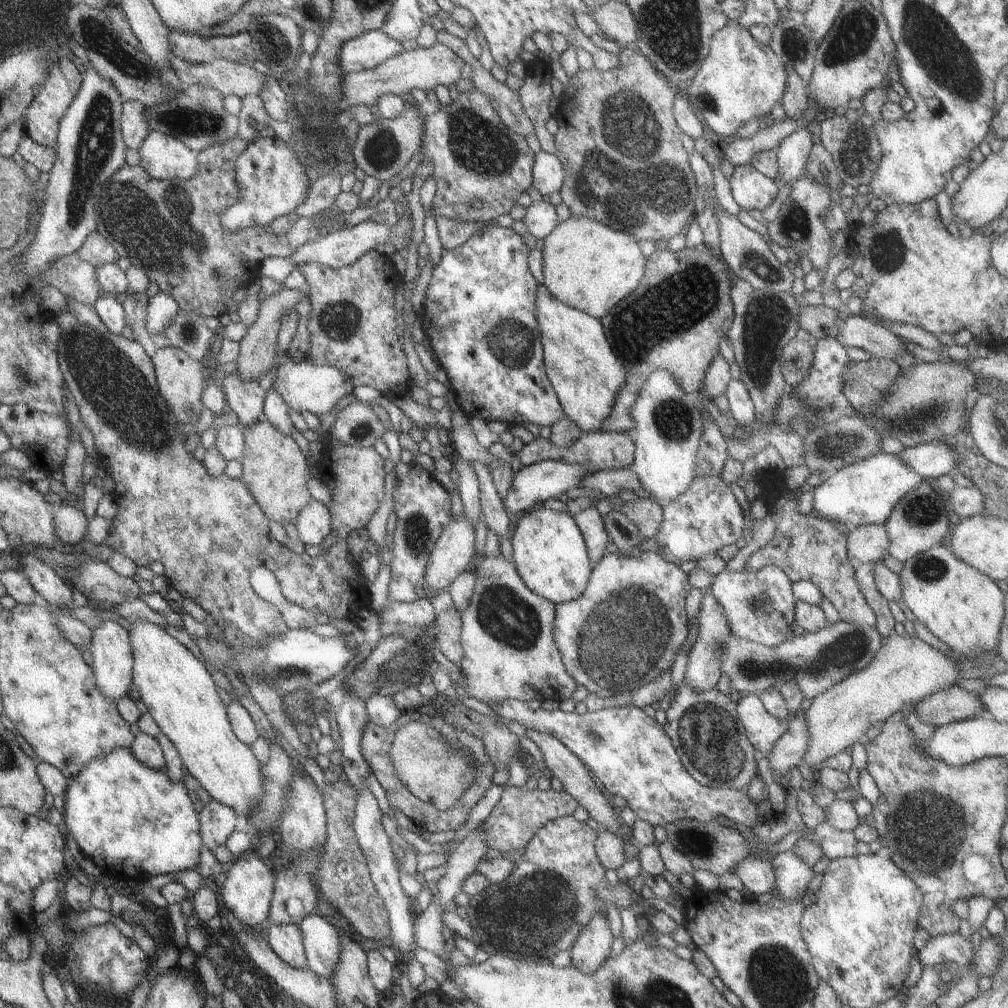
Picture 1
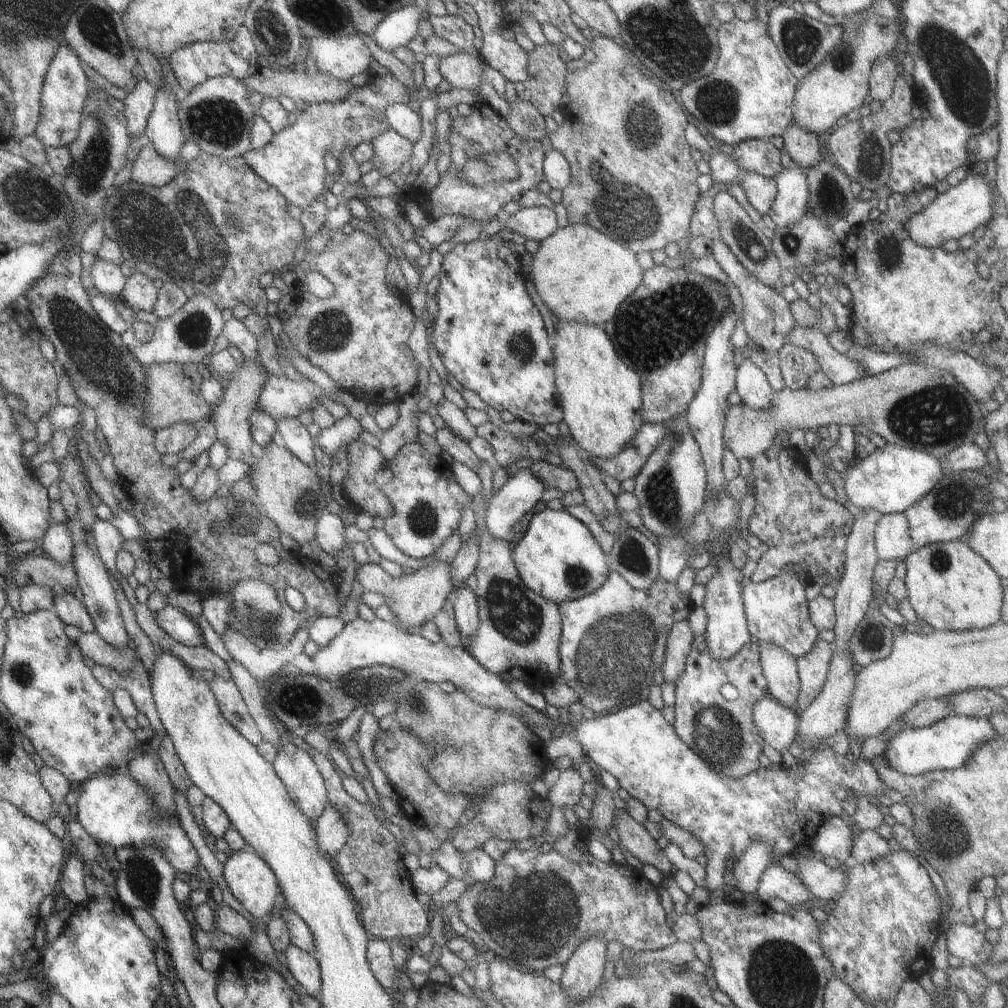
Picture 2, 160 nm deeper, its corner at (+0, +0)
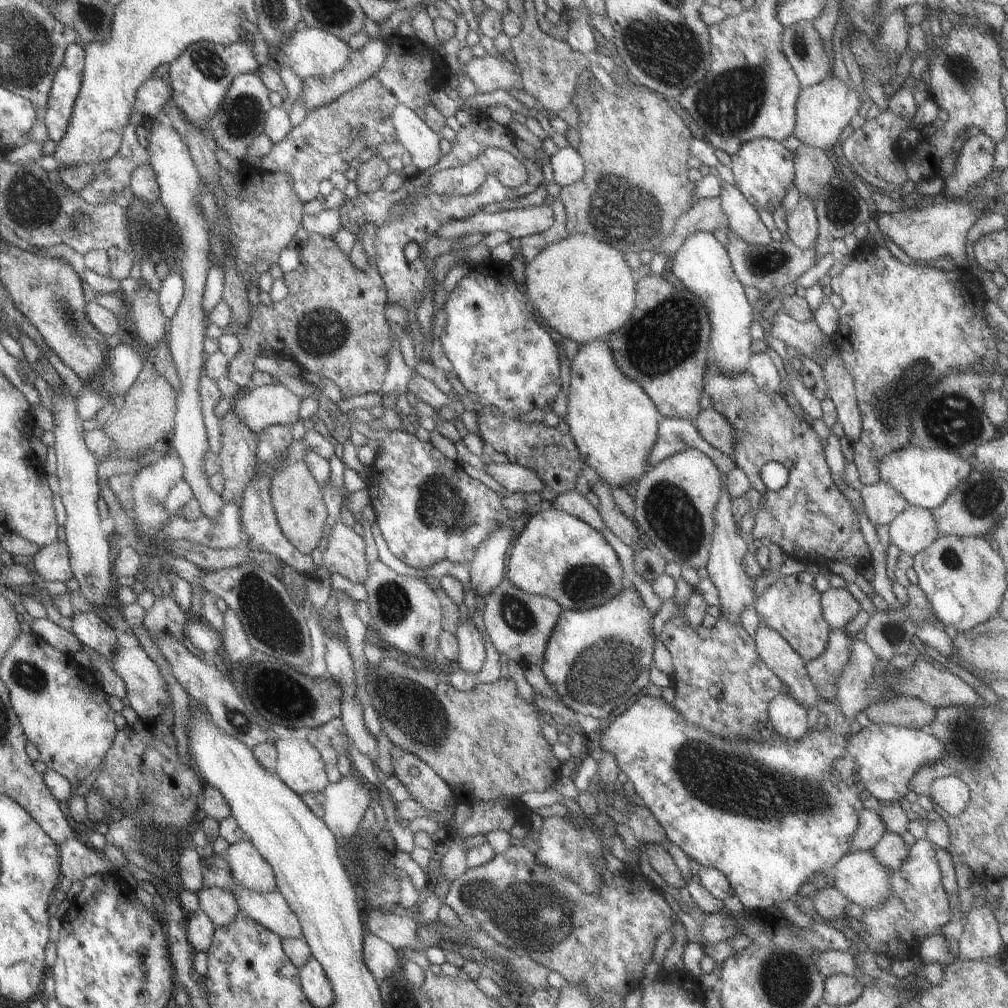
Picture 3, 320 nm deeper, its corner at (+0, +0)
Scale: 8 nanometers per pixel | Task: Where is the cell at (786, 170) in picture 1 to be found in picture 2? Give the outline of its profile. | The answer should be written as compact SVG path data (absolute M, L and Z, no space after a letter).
M790 161L789 166L781 168L772 179L775 182L775 199L764 215L764 222L772 227L795 224L795 220L801 220L803 212L808 210L806 170Z

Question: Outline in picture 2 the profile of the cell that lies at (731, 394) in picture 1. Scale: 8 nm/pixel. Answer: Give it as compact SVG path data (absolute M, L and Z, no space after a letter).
M743 359L735 370L733 382L733 392L739 397L739 405L747 406L751 410L767 407L773 391L753 362Z

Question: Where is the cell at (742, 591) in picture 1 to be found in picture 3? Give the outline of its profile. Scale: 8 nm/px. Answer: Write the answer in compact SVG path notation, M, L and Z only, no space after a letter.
M798 572L776 579L772 584L754 597L752 602L759 624L765 624L777 632L789 647L806 662L814 660L825 648L830 628L821 616L820 594L813 588L813 574Z

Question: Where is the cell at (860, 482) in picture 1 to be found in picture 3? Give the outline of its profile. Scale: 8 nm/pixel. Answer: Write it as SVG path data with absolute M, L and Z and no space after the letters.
M906 446L897 448L881 458L877 458L875 472L879 476L878 482L887 484L893 488L908 506L915 506L928 510L938 506L945 500L947 494L951 494L951 488L955 488L969 472L973 470L970 460L963 460L951 452L945 452L943 448L921 448L919 446Z

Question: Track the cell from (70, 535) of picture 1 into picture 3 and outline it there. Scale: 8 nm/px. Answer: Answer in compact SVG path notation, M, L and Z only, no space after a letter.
M57 539L41 546L29 565L37 572L39 581L65 583L72 576L66 545Z

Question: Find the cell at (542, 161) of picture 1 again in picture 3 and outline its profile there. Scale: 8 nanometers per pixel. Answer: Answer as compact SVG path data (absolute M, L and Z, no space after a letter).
M570 146L559 148L551 154L549 166L553 174L553 182L559 187L574 184L583 175L582 159Z

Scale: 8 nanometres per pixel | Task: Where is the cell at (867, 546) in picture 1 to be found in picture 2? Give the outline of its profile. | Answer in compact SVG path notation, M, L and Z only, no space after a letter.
M901 513L882 515L871 534L878 560L899 561L911 553L909 528Z

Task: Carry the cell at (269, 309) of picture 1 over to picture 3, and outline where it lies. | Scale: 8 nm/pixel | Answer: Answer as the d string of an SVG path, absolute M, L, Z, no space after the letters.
M231 404L231 408L218 420L221 441L217 454L220 463L218 474L223 478L223 487L217 494L225 502L241 496L255 465L254 433L239 416L235 416L233 408L235 406Z

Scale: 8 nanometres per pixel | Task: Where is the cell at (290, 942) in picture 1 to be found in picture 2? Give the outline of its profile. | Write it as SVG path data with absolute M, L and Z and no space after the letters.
M291 942L287 944L287 948L281 954L285 956L285 968L293 979L305 989L309 996L318 1000L321 982L318 964L314 956L293 946Z

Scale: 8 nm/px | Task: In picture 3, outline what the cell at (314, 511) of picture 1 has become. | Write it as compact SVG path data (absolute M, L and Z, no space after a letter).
M337 522L334 526L331 526L331 530L327 532L325 536L325 550L322 553L322 567L326 569L330 574L336 573L339 574L342 578L347 578L347 581L351 583L363 583L366 578L366 567L368 566L365 561L365 544L363 537L357 536L353 532L352 528L347 528Z

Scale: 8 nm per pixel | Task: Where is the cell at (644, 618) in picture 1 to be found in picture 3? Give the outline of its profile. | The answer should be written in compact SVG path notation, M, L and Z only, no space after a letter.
M626 583L599 606L585 610L563 608L545 644L540 666L547 684L555 690L556 700L579 717L591 716L602 723L624 712L650 684L649 670L657 644L651 628L653 616L637 590Z

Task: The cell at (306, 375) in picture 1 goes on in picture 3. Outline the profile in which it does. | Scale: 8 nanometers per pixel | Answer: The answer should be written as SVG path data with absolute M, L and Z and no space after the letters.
M281 384L250 386L233 405L235 416L254 434L267 426L295 423L299 414L300 398Z

